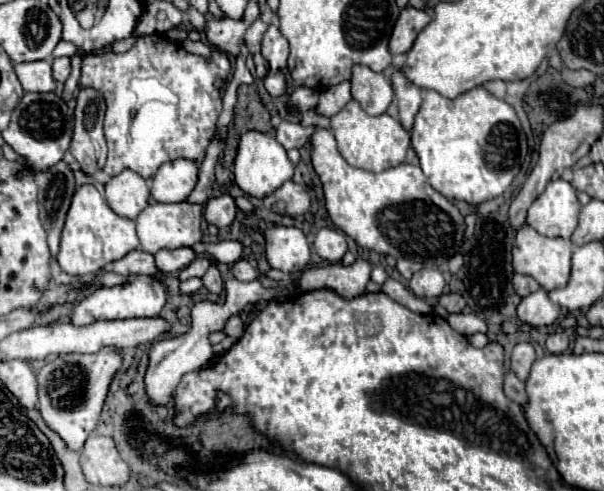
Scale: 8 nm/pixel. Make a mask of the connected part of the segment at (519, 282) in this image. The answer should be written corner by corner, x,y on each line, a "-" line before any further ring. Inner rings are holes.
515,273
515,277
513,277
513,289
515,289
515,293
517,293
519,297
527,297
527,295
535,293
539,287
541,287
541,285
535,283
535,279
531,279
529,275
519,275
519,273

